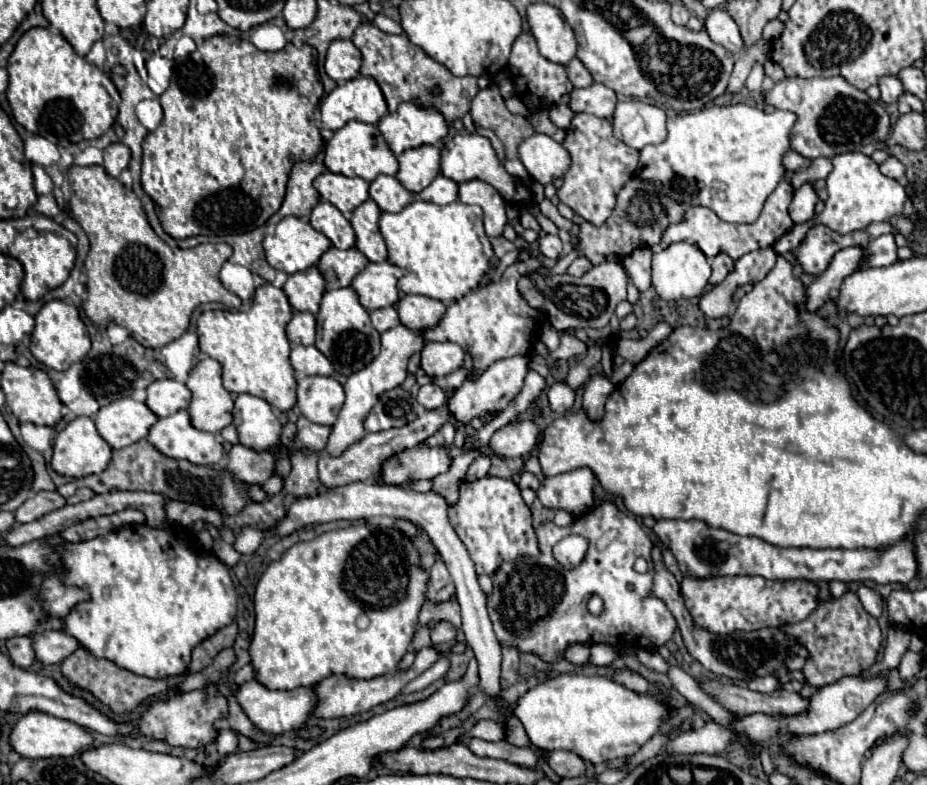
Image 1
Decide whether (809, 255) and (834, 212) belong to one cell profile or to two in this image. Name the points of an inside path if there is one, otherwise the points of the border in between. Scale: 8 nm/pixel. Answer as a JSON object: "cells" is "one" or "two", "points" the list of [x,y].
{"cells":"two","points":[[794,251],[802,246],[806,232],[810,228],[818,226],[818,224],[825,224],[830,230],[841,235],[856,231]]}

